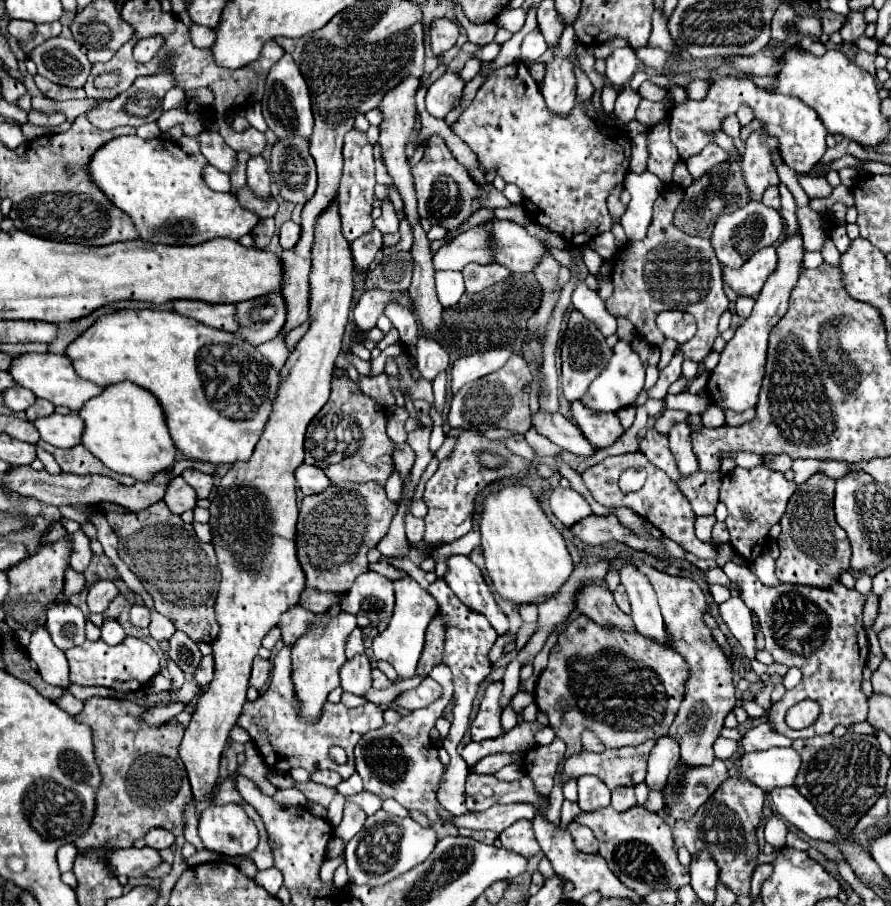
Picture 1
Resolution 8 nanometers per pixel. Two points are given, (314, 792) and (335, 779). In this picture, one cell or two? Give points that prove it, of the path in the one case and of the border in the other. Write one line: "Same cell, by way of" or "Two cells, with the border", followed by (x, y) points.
Two cells, with the border (311, 781), (332, 788), (336, 787)

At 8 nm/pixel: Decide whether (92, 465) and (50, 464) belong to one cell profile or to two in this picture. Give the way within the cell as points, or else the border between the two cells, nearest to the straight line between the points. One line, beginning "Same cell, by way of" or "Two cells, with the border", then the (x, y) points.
Two cells, with the border (36, 446), (43, 448), (46, 452), (50, 452), (56, 458), (62, 473)

